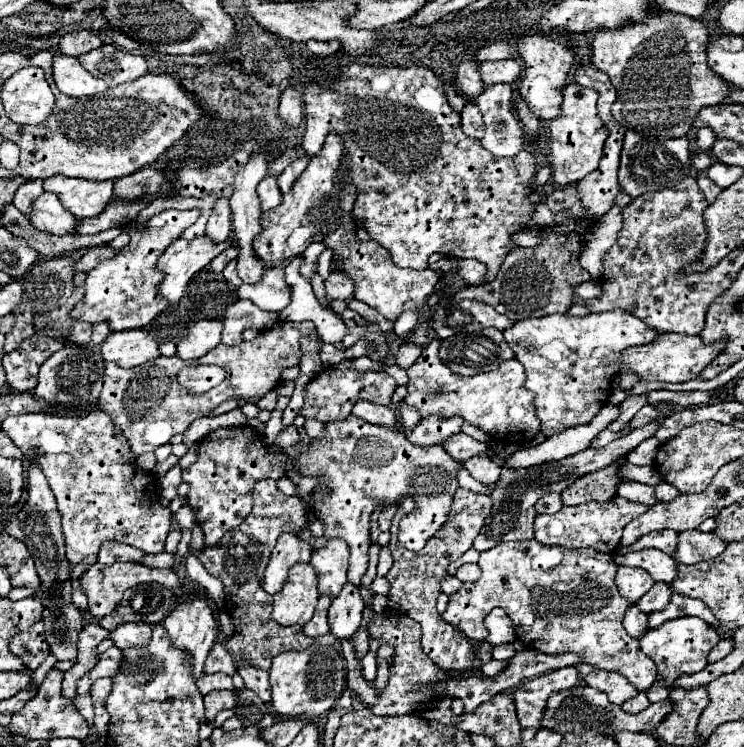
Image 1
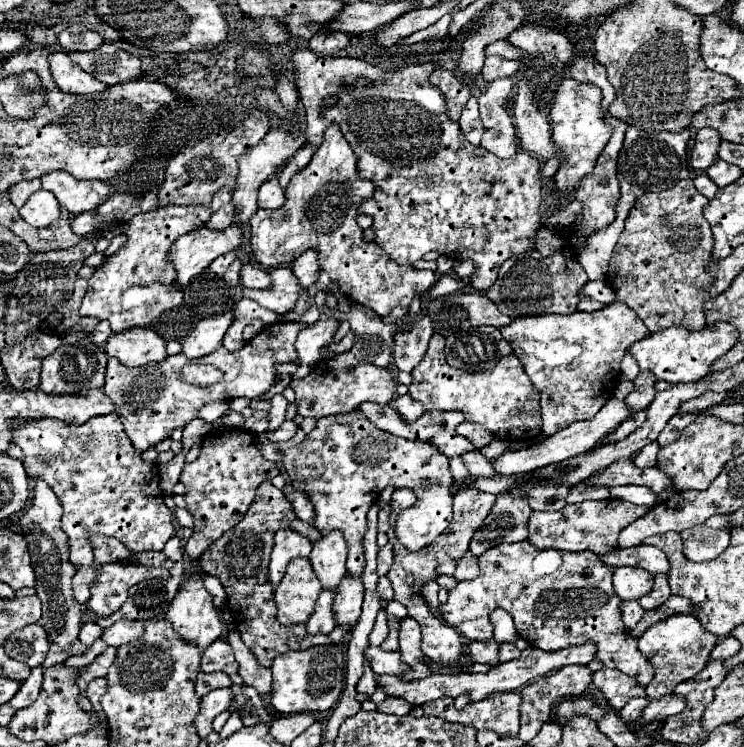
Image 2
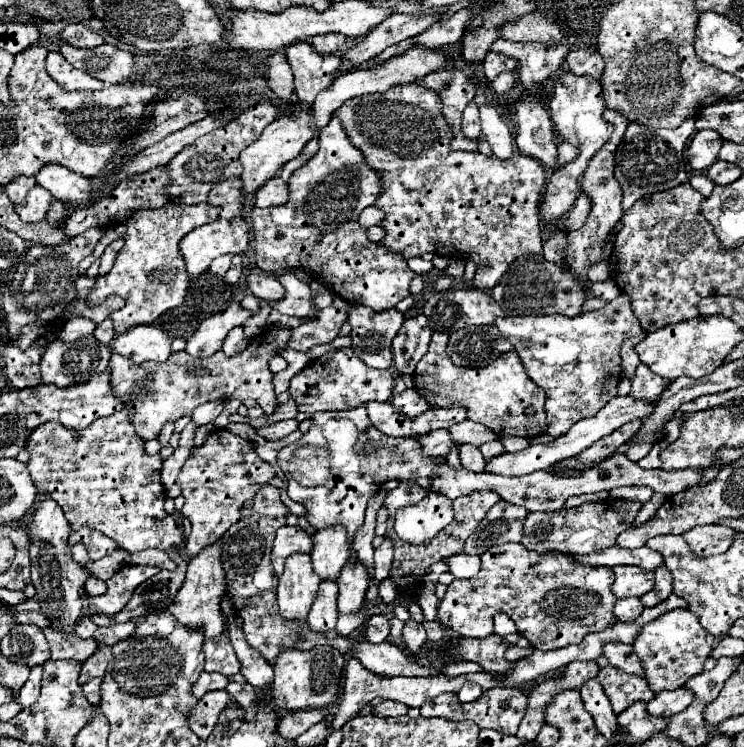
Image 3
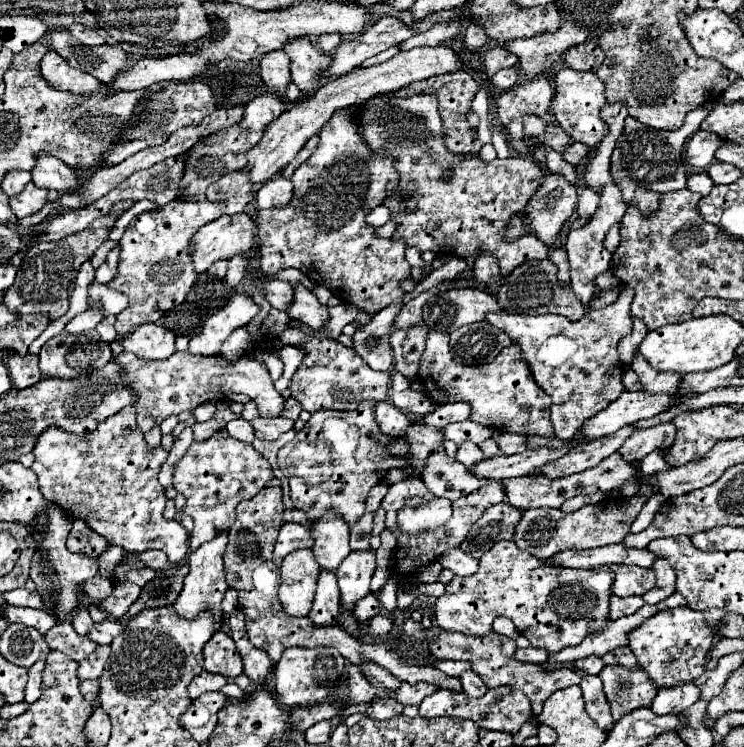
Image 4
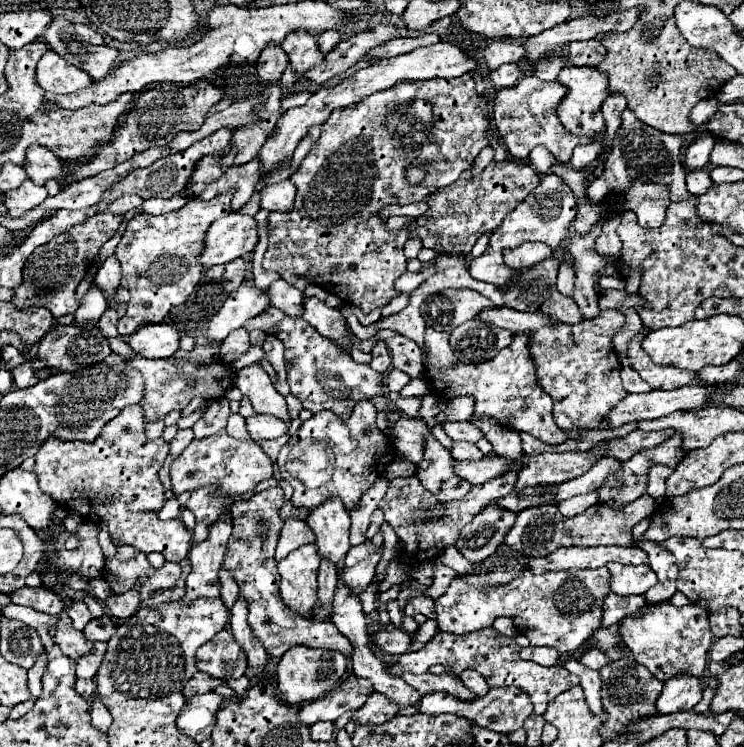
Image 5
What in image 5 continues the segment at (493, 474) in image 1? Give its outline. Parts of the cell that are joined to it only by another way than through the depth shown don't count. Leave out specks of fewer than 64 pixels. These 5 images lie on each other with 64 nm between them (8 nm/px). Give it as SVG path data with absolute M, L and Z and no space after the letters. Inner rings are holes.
M454 442L450 448L450 454L456 460L480 460L484 456L472 442Z

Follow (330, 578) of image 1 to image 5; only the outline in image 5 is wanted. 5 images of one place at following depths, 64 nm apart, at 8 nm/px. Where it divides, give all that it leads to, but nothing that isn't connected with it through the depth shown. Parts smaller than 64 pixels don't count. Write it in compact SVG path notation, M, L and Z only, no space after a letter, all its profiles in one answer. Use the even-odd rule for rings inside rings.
M328 498L326 502L310 510L306 524L316 534L316 546L322 558L328 558L336 564L348 554L350 514L340 498Z

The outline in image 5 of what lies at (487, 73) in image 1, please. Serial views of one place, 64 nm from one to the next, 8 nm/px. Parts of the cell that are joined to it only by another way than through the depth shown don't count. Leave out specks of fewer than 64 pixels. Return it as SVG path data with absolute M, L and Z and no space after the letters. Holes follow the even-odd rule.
M494 40L486 46L486 64L490 70L496 70L508 62L524 60L524 42L522 40Z

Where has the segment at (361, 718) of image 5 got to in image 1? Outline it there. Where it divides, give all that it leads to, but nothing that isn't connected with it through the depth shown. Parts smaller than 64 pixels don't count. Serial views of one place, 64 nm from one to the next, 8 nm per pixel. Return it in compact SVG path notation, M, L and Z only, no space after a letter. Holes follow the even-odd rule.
M384 610L382 614L374 614L374 622L370 622L370 638L380 638L382 642L394 644L394 666L390 668L390 680L382 696L378 696L376 688L368 684L362 678L362 668L360 662L354 654L352 642L342 640L342 654L348 662L348 688L354 692L354 696L360 696L362 702L370 706L370 710L378 716L400 716L400 714L412 714L416 710L426 710L436 702L436 696L428 688L430 682L440 682L446 680L448 674L442 672L422 650L420 646L420 624L406 616L404 612L398 610Z

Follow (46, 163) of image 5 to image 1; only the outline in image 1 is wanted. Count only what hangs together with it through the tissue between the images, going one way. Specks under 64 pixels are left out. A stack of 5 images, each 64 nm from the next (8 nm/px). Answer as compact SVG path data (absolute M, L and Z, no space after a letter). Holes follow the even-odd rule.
M62 174L44 180L44 190L54 192L60 198L62 206L66 206L66 210L70 210L78 220L98 216L104 210L104 206L112 200L112 188L114 184L110 180L94 182L68 178Z

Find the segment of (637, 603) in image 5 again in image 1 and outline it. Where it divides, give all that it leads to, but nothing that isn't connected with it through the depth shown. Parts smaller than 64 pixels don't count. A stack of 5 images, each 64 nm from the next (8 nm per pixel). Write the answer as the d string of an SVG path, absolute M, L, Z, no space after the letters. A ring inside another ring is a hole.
M632 604L628 610L626 610L626 614L624 614L624 628L628 630L628 634L632 636L632 638L640 638L644 632L646 632L646 614L644 612L640 612L638 608L636 608L636 604Z

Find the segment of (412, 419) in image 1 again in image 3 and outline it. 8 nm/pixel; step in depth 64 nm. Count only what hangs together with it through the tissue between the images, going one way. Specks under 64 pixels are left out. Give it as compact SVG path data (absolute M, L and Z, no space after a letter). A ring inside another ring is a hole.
M406 388L402 394L394 394L392 404L398 412L402 412L408 418L416 418L428 410L428 404L424 402L424 398L420 398L420 394L414 388Z

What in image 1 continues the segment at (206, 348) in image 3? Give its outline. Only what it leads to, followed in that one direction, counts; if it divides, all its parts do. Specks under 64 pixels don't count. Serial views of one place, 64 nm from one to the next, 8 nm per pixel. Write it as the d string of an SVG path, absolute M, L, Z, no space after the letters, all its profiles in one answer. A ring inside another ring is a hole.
M200 320L190 328L188 336L178 344L178 356L182 360L196 360L220 344L224 320Z

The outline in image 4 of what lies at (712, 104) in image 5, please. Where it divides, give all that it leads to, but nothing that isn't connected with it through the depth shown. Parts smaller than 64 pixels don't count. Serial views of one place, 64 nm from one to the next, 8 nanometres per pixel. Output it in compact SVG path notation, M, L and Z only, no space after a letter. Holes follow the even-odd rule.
M704 104L690 114L686 114L686 124L682 130L676 132L664 132L664 130L654 130L636 118L628 116L624 132L616 140L614 154L610 158L610 174L614 182L620 188L626 188L630 184L630 198L634 196L634 190L638 186L650 186L650 190L658 192L674 192L674 190L684 190L686 188L686 170L682 164L682 146L684 142L700 130L700 124L704 118L710 114L712 104ZM584 188L584 192L580 194L580 202L578 202L578 216L592 216L594 210L598 208L598 194L590 188Z

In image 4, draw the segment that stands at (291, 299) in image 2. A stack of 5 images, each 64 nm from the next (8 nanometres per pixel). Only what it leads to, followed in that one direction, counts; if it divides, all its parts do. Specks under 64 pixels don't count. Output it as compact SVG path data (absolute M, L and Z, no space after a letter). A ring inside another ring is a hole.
M294 286L294 302L288 310L288 316L294 320L302 320L306 326L314 330L322 330L324 324L328 322L330 314L328 308L318 302L318 298L304 286Z

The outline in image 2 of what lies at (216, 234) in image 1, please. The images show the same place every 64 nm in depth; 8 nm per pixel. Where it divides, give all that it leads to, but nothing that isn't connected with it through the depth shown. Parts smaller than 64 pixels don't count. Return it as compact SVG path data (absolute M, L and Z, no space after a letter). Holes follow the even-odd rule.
M222 188L220 192L214 194L212 200L212 218L208 222L208 226L212 230L224 230L226 226L230 226L236 220L236 210L234 210L234 202L232 202L232 188Z

